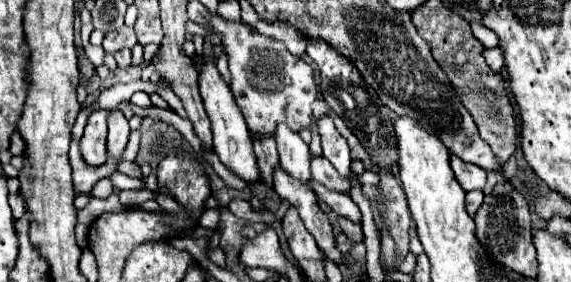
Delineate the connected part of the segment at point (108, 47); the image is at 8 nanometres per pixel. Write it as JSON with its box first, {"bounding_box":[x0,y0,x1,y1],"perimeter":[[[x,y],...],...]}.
{"bounding_box":[102,24,138,52],"perimeter":[[[124,24],[120,30],[106,34],[102,48],[104,48],[106,52],[118,52],[118,50],[122,50],[122,48],[134,48],[136,42],[138,42],[138,40],[136,40],[134,28]]]}

